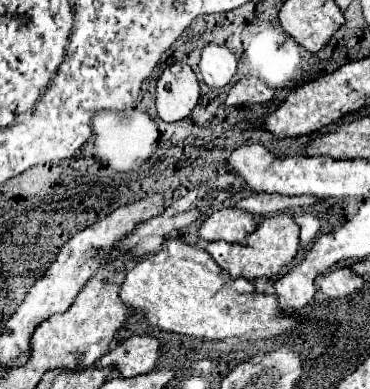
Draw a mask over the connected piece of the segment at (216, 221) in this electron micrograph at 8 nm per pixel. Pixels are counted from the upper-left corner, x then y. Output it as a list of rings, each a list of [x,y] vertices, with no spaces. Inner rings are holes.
[[[222,208],[202,222],[198,236],[206,242],[212,240],[242,242],[246,234],[252,232],[254,228],[256,228],[256,220],[252,214],[242,212],[238,208]]]

